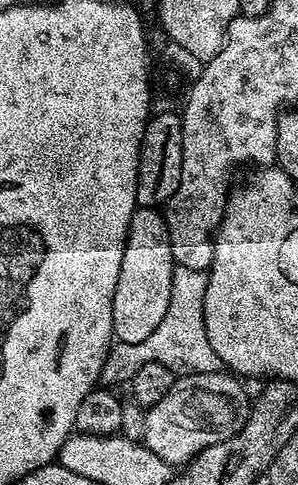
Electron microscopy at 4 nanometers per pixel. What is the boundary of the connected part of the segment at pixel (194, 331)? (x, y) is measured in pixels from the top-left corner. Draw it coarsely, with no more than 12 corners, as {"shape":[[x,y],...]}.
{"shape":[[177,265],[163,321],[141,343],[114,344],[109,387],[143,363],[175,375],[218,372],[203,299],[209,274]]}

